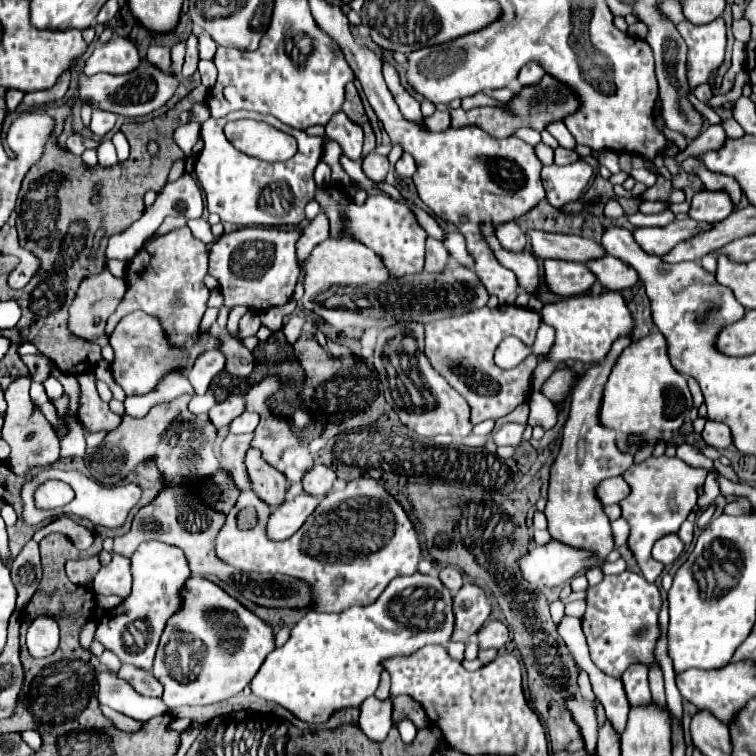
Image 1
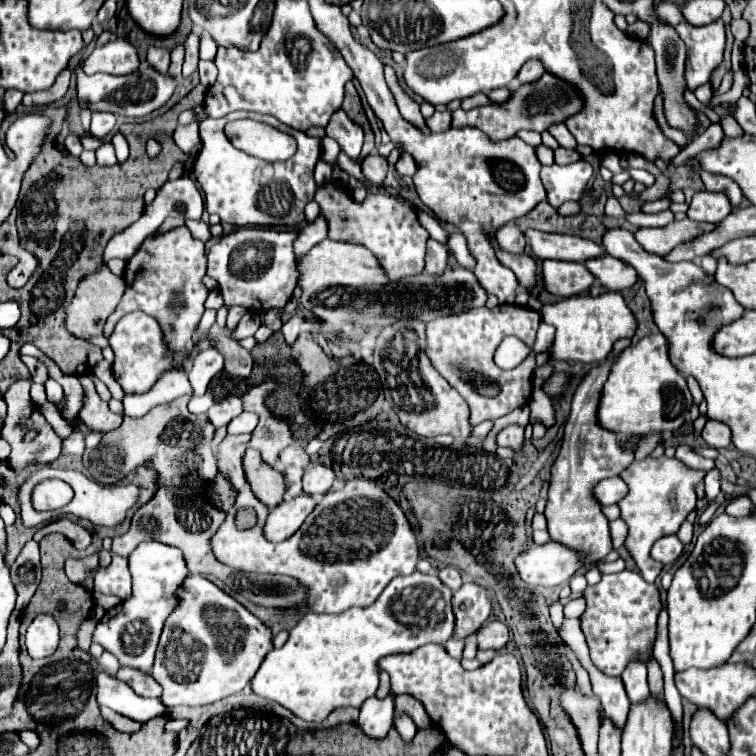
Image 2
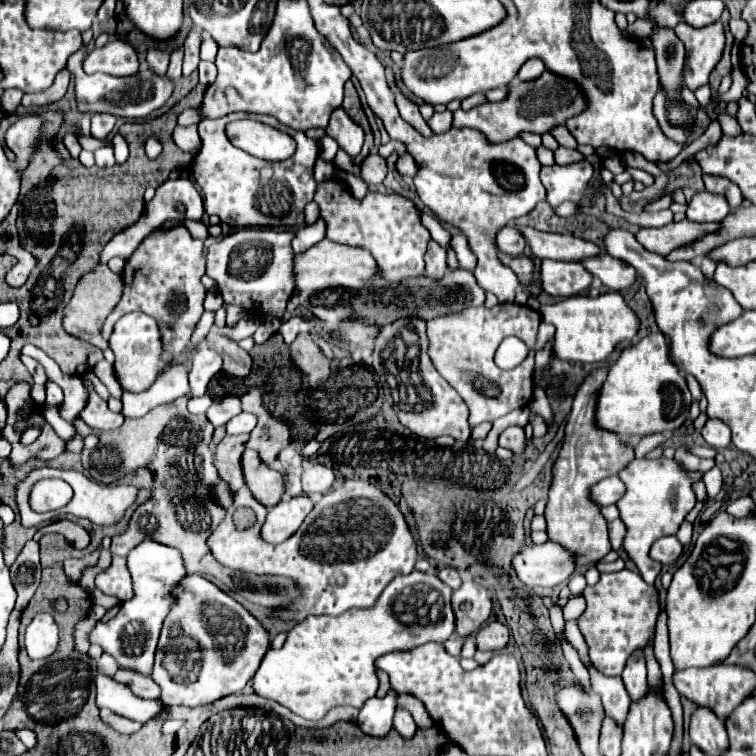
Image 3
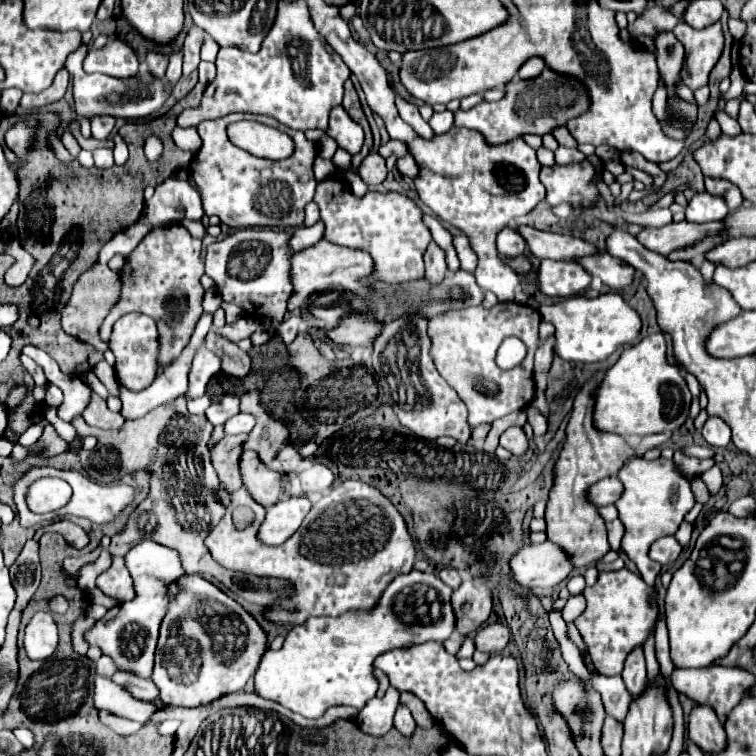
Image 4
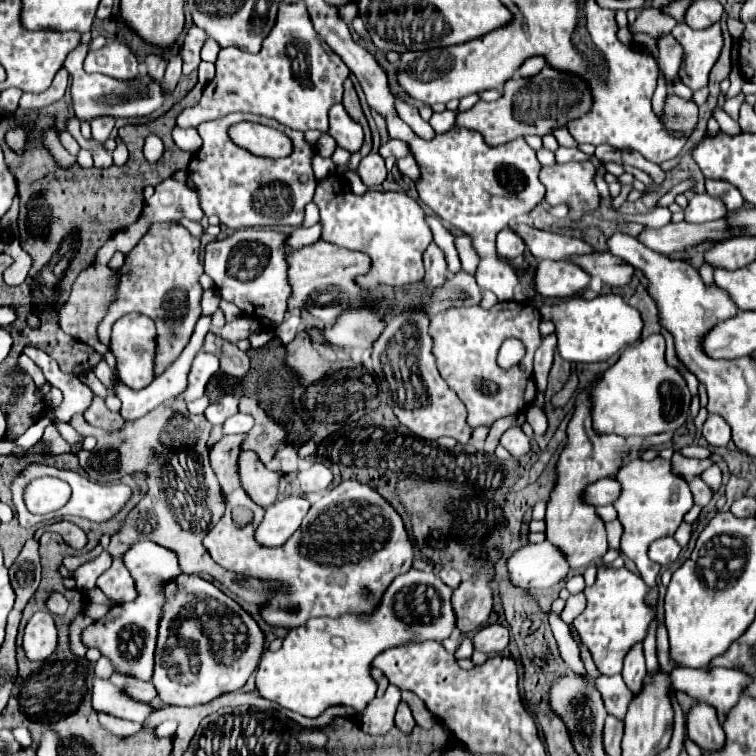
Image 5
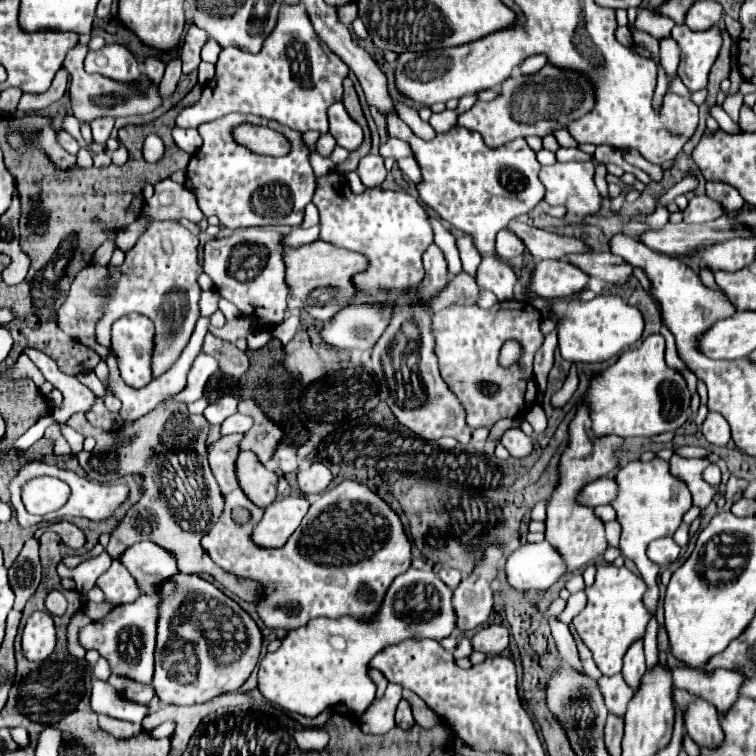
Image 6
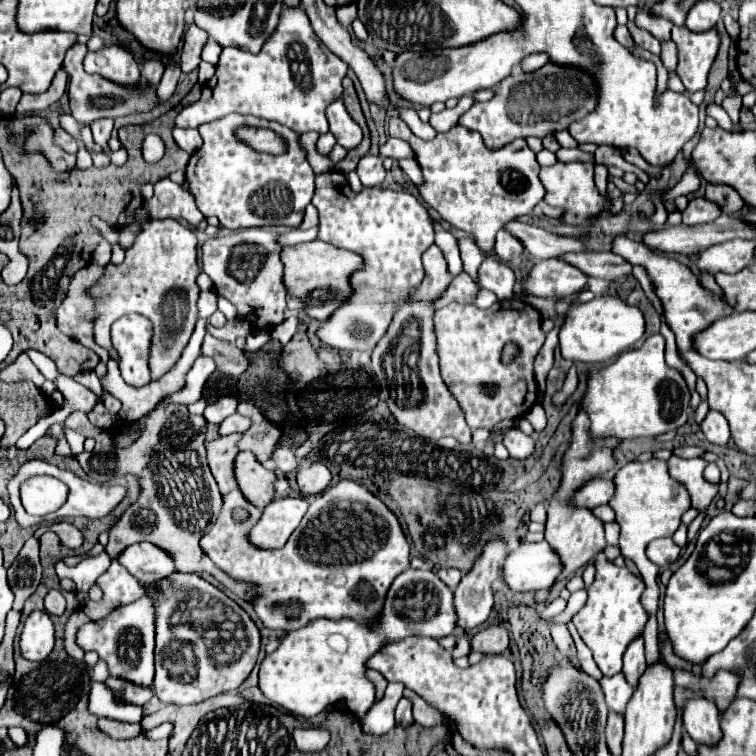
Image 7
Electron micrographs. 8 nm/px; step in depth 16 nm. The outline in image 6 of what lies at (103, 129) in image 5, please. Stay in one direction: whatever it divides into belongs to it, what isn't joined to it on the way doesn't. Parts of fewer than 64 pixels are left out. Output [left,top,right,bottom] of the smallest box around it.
[90,118,114,150]

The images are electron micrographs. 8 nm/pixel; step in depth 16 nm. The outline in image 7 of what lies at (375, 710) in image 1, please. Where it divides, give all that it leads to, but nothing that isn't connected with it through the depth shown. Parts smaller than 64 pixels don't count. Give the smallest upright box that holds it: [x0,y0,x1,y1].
[360,682,404,736]

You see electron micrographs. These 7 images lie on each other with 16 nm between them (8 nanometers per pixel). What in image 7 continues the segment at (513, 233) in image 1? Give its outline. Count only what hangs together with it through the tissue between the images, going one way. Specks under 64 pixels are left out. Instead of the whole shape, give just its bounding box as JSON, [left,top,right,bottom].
[494,230,524,262]

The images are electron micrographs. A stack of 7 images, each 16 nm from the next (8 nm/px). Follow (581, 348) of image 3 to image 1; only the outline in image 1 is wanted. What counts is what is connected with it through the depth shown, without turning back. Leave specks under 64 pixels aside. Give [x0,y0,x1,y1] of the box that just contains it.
[532,292,634,390]

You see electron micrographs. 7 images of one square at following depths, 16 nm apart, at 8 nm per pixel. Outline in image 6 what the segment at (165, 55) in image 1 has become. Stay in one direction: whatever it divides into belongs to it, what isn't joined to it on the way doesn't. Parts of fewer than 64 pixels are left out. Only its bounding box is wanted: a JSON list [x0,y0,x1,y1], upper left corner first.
[144,58,166,84]

